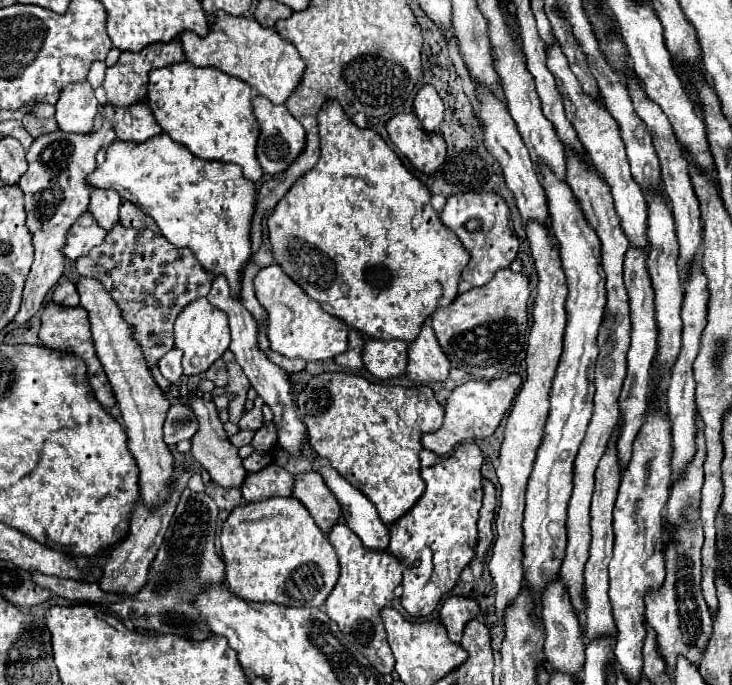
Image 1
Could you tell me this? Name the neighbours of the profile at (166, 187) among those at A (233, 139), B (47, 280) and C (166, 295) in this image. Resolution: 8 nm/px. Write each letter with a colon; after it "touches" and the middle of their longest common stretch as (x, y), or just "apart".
A: touches (209, 160)
B: touches (86, 176)
C: touches (189, 250)

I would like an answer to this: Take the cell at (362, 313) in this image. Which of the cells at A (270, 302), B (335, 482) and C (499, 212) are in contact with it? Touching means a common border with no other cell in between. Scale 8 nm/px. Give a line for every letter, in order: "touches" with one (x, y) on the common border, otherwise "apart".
A: touches (310, 296)
B: apart
C: touches (459, 240)

